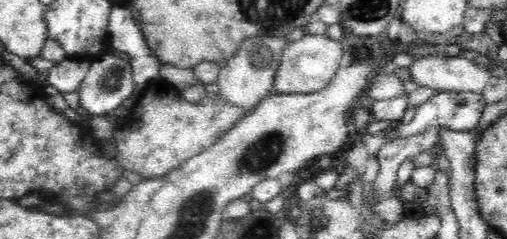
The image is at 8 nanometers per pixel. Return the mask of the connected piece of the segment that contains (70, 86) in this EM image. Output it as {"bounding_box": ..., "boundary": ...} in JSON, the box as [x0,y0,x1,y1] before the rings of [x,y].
{"bounding_box":[47,58,90,94],"boundary":[[[66,58],[47,70],[47,82],[62,94],[77,91],[90,65],[88,59]]]}

